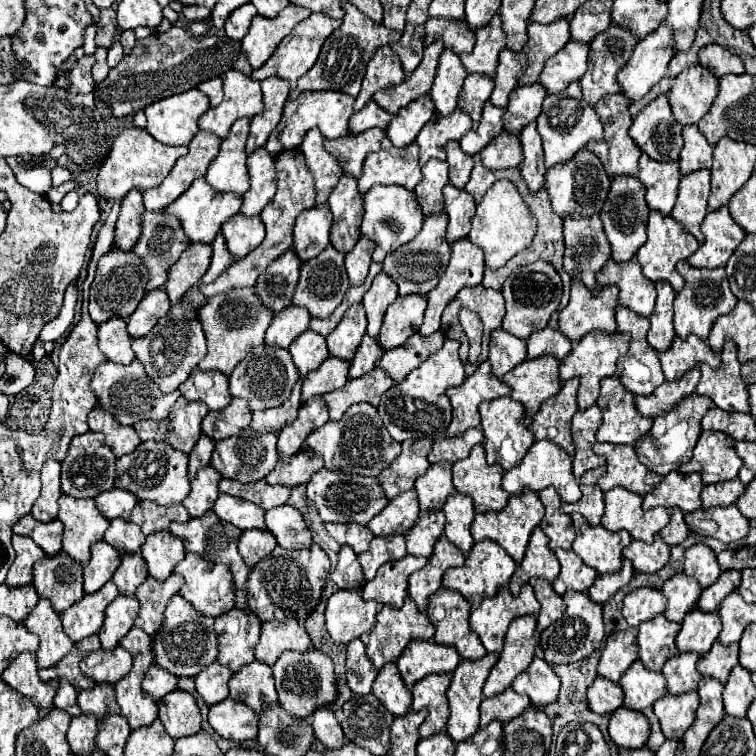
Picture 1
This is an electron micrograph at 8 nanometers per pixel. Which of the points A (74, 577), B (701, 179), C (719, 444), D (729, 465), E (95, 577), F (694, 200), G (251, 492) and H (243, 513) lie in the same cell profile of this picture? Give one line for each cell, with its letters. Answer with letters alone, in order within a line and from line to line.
A
B F
C D
E
G
H

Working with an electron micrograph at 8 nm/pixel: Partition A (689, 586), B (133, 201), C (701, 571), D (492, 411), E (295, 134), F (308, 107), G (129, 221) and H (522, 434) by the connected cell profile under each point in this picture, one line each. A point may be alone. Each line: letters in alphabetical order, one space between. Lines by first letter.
A
B G
C
D H
E F

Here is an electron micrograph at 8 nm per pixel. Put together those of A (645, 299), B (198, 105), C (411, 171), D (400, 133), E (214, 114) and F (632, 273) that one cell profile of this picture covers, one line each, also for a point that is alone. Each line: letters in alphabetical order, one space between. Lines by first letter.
A F
B
C
D
E

